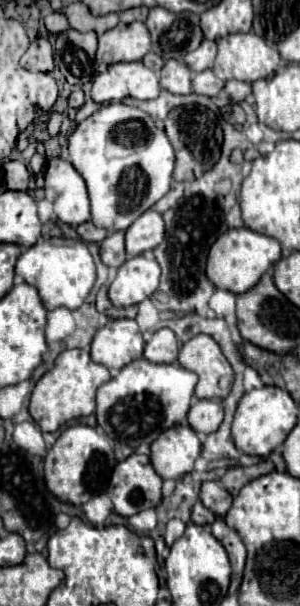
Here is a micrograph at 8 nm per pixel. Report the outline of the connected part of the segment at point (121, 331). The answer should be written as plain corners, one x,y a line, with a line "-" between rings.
109,320
93,338
91,358
97,364
119,370
135,358
141,358
143,348
145,340
135,320

